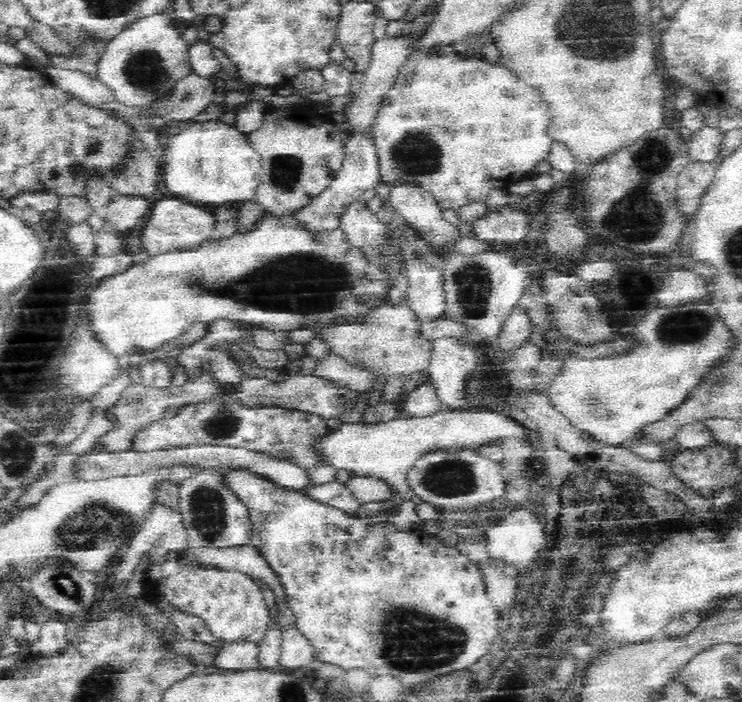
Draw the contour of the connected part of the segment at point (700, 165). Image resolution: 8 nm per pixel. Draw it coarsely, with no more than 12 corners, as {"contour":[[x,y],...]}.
{"contour":[[690,160],[678,174],[679,210],[692,218],[718,160]]}

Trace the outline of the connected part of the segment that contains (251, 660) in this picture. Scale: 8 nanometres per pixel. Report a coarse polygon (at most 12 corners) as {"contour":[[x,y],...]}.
{"contour":[[236,640],[214,657],[219,669],[258,666],[260,642]]}

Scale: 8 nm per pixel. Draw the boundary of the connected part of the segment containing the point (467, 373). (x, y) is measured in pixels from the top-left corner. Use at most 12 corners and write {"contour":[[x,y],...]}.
{"contour":[[453,337],[432,340],[426,381],[444,409],[467,410],[464,382],[476,350]]}

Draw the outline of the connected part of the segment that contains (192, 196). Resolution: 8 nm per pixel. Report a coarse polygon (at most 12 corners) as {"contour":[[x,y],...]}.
{"contour":[[221,120],[170,136],[164,186],[191,204],[255,198],[260,154]]}

